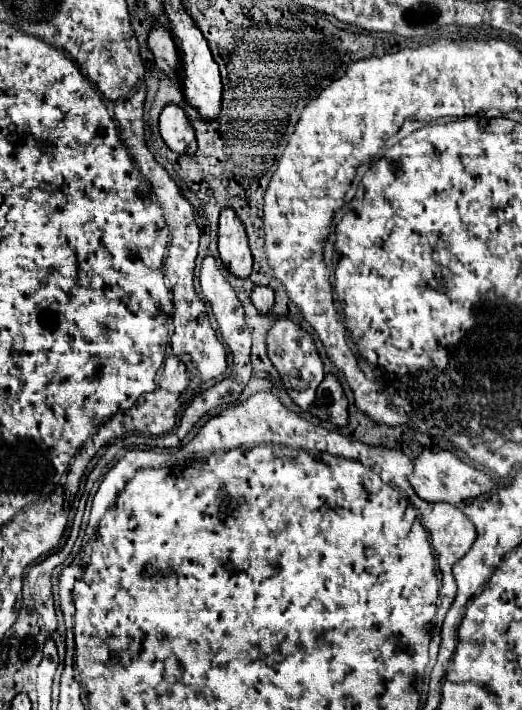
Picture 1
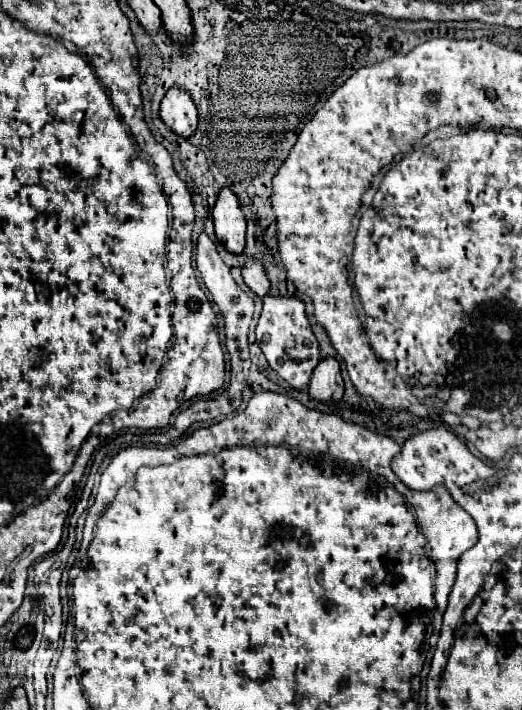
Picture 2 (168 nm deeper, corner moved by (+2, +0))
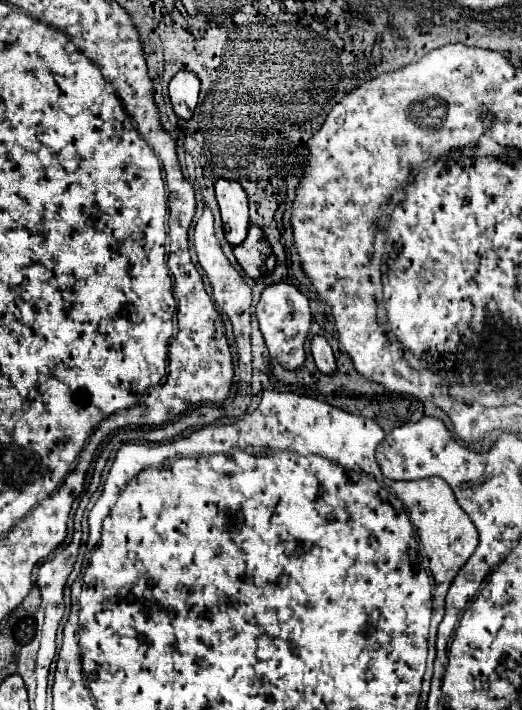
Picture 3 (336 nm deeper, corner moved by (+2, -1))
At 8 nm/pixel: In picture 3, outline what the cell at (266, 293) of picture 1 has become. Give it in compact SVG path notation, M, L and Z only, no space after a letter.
M258 224L248 226L246 240L242 244L234 246L234 256L236 256L238 264L244 268L244 272L254 280L270 274L276 264L274 252L270 252L270 244L264 238Z

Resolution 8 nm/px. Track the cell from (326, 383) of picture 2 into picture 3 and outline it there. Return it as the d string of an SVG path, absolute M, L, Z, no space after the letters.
M324 336L312 338L312 356L314 356L314 362L322 374L332 374L336 370L332 348Z

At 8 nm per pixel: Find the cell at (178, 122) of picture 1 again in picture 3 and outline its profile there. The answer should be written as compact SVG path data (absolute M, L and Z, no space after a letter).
M180 70L170 80L170 100L178 118L188 120L192 116L198 102L198 92L200 92L200 80L198 76L194 76L194 72Z

